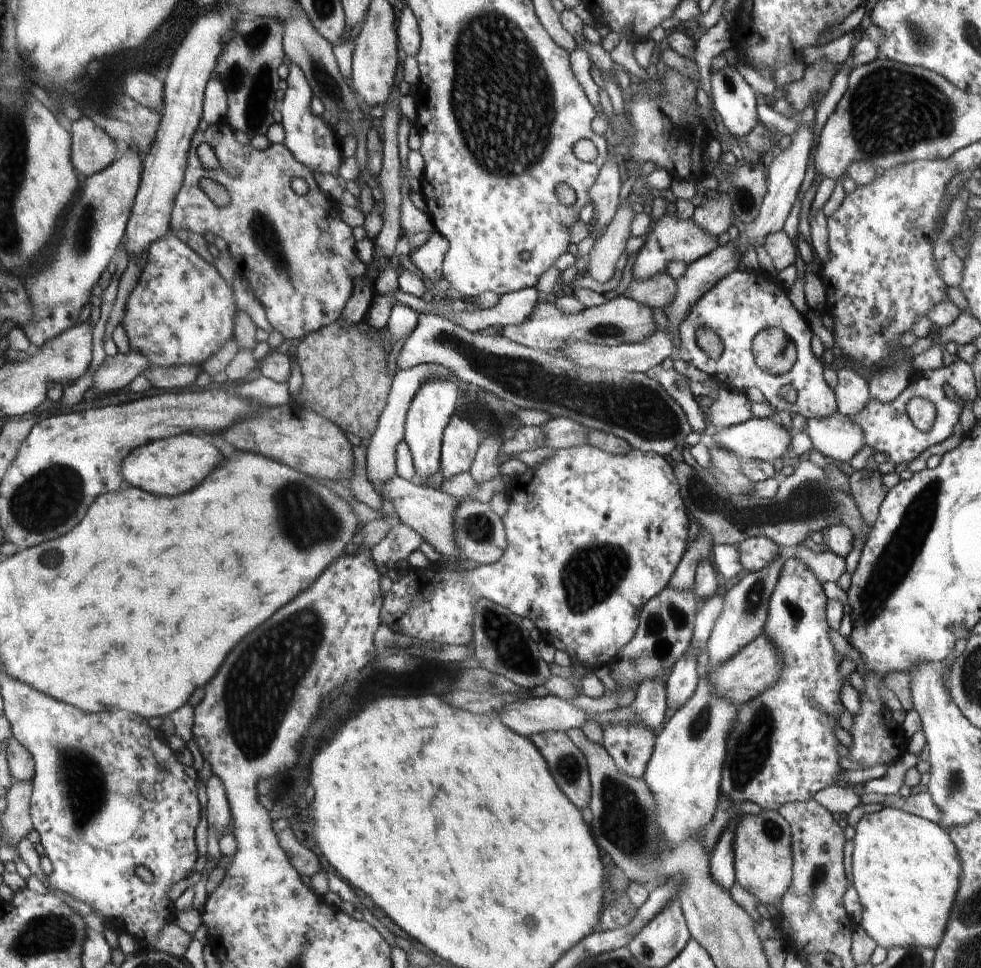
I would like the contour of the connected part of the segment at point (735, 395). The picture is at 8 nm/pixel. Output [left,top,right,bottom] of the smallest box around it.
[709,386,753,427]

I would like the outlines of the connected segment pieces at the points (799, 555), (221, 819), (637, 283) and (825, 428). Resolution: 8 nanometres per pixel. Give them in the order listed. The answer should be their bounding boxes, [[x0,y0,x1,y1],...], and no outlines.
[[795,545,846,584],[205,774,231,836],[624,272,677,310],[805,412,865,463]]

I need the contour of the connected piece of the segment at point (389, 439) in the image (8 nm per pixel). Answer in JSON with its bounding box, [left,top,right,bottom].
[360,364,458,495]

